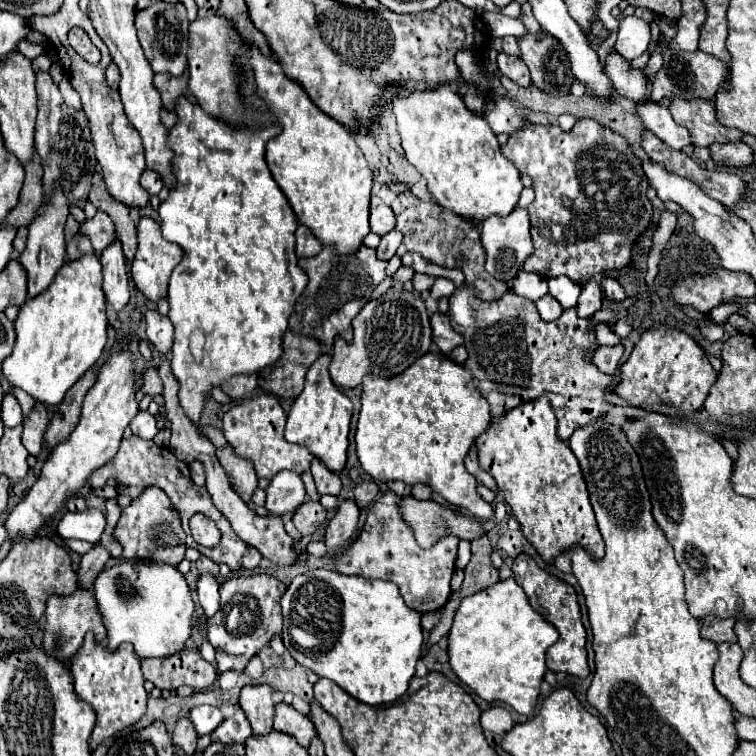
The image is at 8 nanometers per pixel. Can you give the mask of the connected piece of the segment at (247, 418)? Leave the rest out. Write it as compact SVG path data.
M256 394L252 398L244 398L224 414L226 440L234 446L236 454L246 456L254 462L254 470L258 478L270 480L280 470L292 470L296 474L310 470L310 462L314 456L306 446L286 442L284 426L286 426L286 412L272 394Z

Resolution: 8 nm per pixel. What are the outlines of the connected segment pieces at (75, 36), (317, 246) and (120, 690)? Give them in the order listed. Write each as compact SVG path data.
M72 28L68 33L68 41L73 49L90 64L98 64L100 54L98 48L90 42L86 32L81 28Z
M298 226L296 230L296 256L316 256L322 250L322 244L312 236L312 232L304 226Z
M88 632L82 648L70 660L70 670L74 674L76 694L96 710L96 726L92 730L94 744L100 744L104 738L136 724L146 712L148 694L144 690L140 658L136 658L132 644L120 644L114 652L110 652L104 644L96 644L94 634Z

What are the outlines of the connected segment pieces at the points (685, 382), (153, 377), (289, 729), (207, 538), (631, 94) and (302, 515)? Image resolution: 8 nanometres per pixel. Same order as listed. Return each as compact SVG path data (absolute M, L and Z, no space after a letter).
M660 326L644 332L634 344L630 358L620 368L620 382L612 392L636 408L662 402L690 414L704 404L716 378L718 372L706 360L706 352L688 334Z
M150 368L150 370L146 372L142 390L144 390L146 394L152 394L152 396L156 396L156 394L162 394L162 380L160 380L160 376L158 376L158 372L156 372L154 368Z
M284 702L274 706L274 728L278 732L294 736L298 740L298 744L304 748L308 748L310 740L316 736L316 730L314 730L314 724L310 722L310 718L296 712L290 704L284 704Z
M194 514L190 518L190 532L192 532L192 538L202 546L212 548L220 540L220 532L218 532L216 524L210 518L206 518L204 514Z
M610 50L610 54L606 56L604 72L612 80L616 92L620 96L626 96L626 98L630 98L634 102L646 102L648 82L646 82L644 72L632 68L630 62L624 60L624 56L616 54L616 50Z
M308 500L308 502L304 502L304 504L300 506L300 510L292 516L292 522L294 522L294 526L298 528L298 532L306 536L306 534L318 532L318 530L322 528L326 516L328 516L328 514L326 514L326 510L322 508L320 502Z

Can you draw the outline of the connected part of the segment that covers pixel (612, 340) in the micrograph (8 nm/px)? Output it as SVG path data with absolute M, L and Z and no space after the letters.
M600 323L595 328L596 339L599 345L614 346L620 342L620 338L605 323Z

